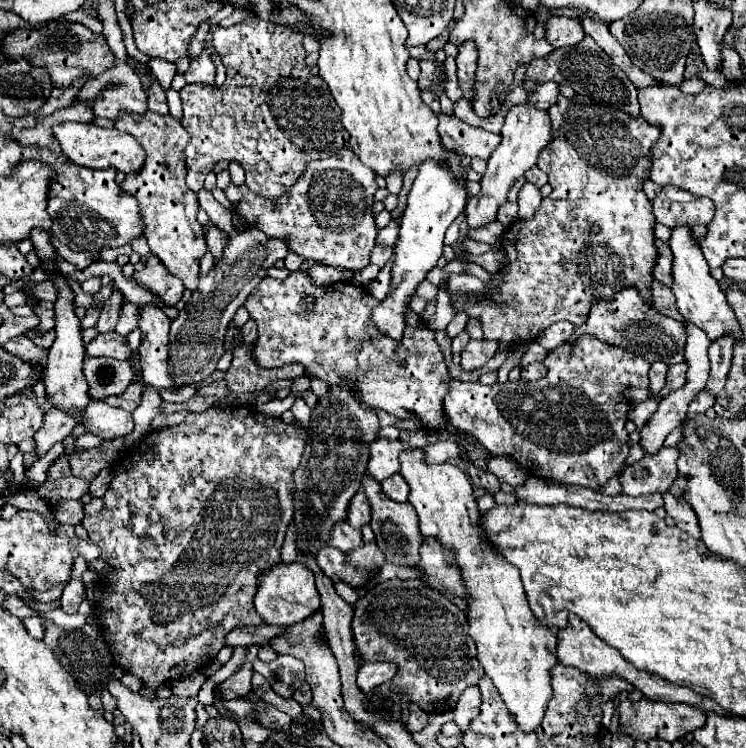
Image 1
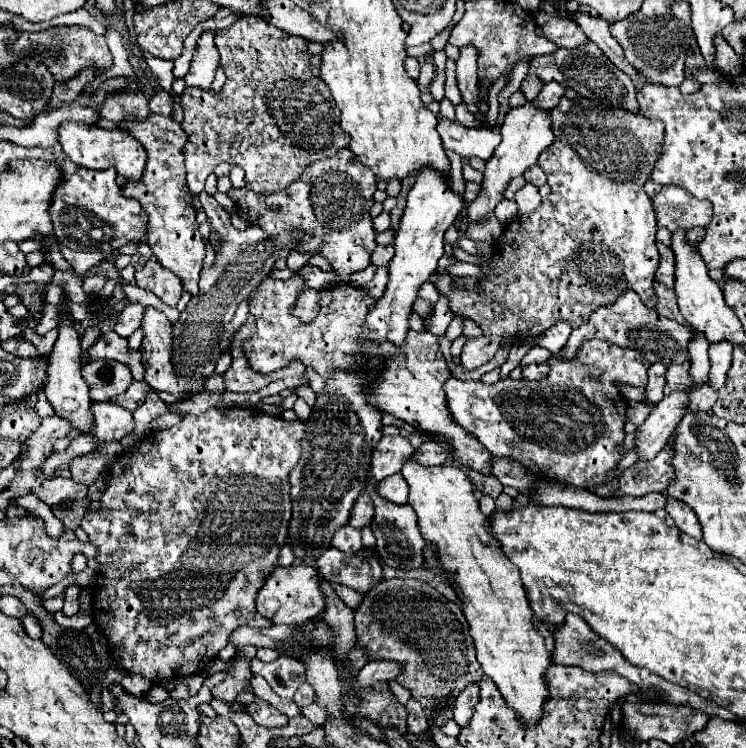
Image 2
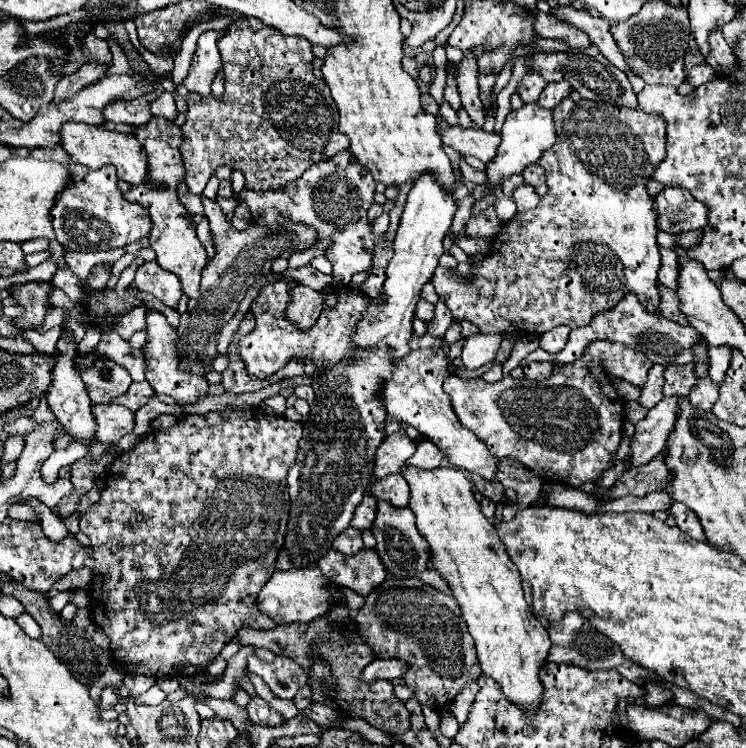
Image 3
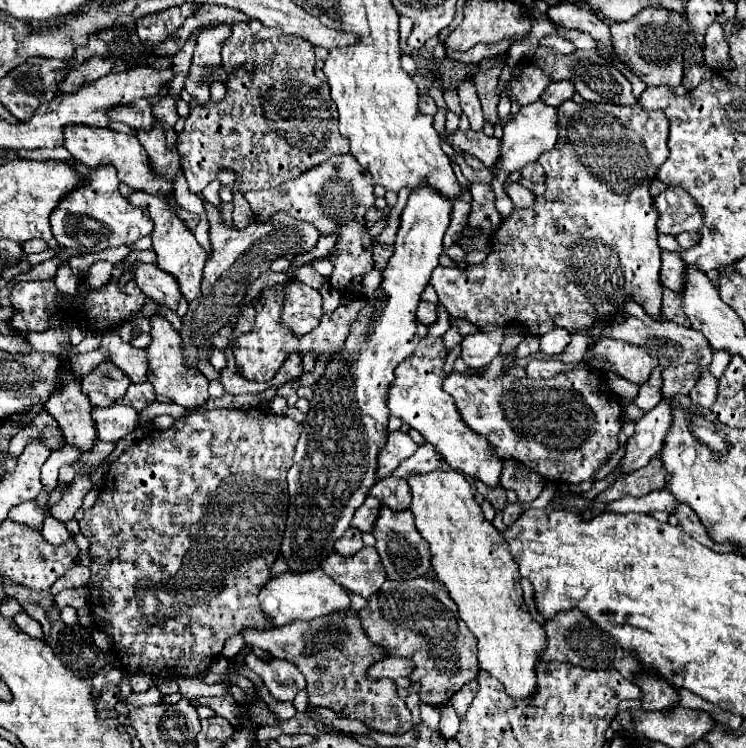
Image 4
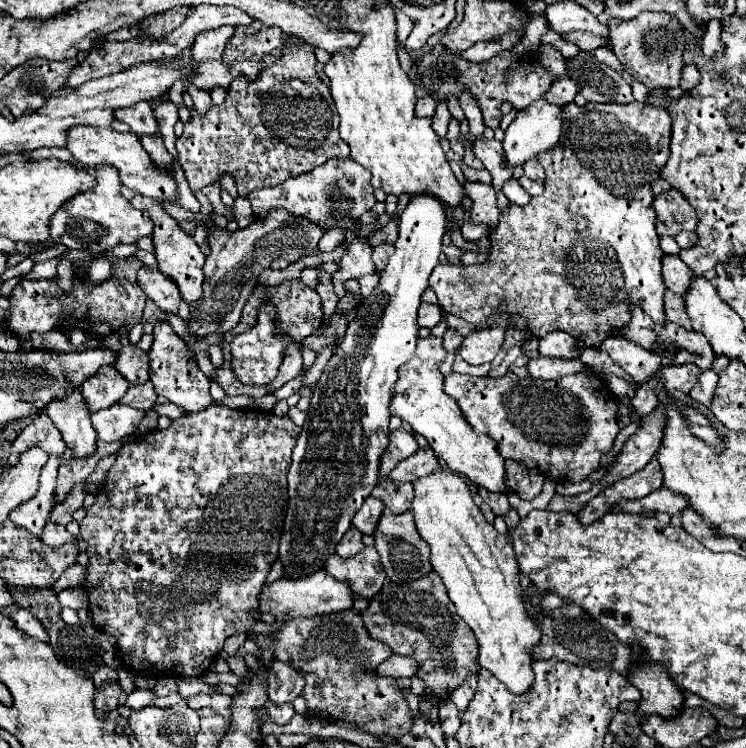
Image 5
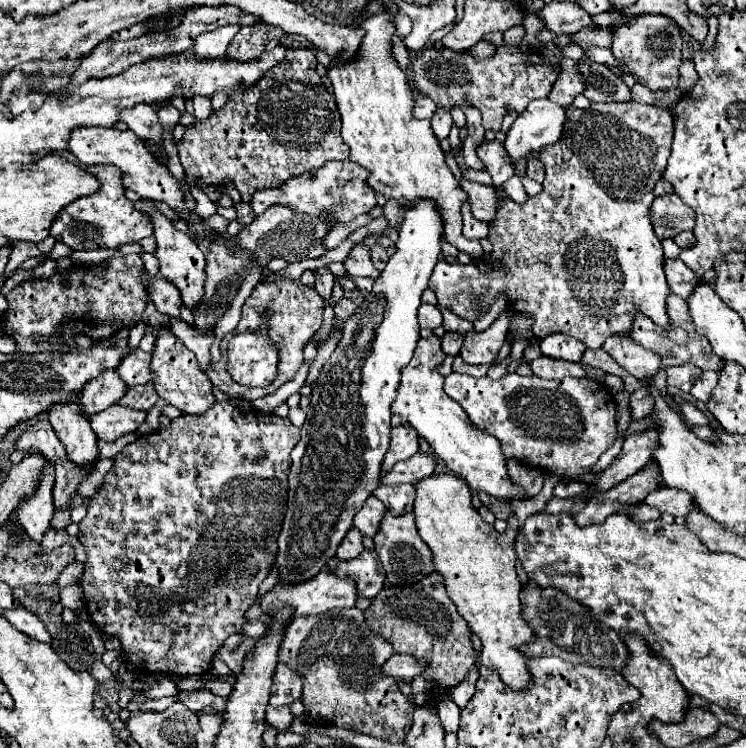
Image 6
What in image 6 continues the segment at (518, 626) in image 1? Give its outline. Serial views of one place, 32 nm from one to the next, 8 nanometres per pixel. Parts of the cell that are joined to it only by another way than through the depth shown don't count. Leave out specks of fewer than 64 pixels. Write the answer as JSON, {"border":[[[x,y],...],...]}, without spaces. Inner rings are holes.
{"border":[[[448,472],[432,474],[416,484],[414,514],[418,532],[432,550],[434,570],[442,574],[450,600],[482,642],[480,664],[496,672],[512,690],[520,692],[528,688],[532,674],[526,664],[528,656],[520,648],[534,642],[536,632],[522,616],[522,584],[516,574],[514,554],[516,530],[508,528],[500,534],[494,526],[484,522],[480,512],[472,506],[468,484]]]}

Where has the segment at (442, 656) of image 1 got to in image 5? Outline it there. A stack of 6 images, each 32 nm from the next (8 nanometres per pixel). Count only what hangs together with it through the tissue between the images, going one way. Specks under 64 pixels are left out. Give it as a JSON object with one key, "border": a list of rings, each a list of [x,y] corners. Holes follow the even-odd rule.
{"border":[[[430,572],[428,576],[406,584],[386,582],[380,596],[382,598],[370,598],[370,606],[360,612],[368,634],[374,640],[388,644],[392,654],[410,656],[418,662],[416,676],[426,684],[422,692],[424,700],[448,700],[470,674],[474,676],[478,672],[478,644],[468,624],[464,624],[464,620],[458,616],[440,576]]]}

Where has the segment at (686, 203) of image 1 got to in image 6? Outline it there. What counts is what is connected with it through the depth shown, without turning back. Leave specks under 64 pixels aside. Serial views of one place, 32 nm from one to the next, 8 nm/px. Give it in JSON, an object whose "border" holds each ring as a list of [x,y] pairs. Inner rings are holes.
{"border":[[[676,192],[664,194],[654,198],[652,224],[660,240],[674,238],[678,232],[694,228],[696,212]]]}

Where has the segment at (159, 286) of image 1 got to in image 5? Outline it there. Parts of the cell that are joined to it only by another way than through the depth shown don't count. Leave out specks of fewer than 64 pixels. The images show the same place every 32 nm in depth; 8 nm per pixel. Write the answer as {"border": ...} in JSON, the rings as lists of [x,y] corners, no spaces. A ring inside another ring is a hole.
{"border":[[[142,266],[138,272],[138,284],[146,292],[146,296],[156,302],[156,306],[160,306],[166,312],[174,312],[174,314],[178,312],[178,304],[182,296],[176,282],[172,282],[170,276],[160,274],[160,270],[156,268]]]}

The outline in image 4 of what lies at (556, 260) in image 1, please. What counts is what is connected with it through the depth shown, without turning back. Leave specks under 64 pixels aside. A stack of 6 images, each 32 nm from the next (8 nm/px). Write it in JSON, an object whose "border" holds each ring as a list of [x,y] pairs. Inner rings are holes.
{"border":[[[566,100],[562,102],[558,108],[558,142],[554,146],[554,150],[544,152],[538,162],[544,166],[546,170],[546,192],[544,196],[536,198],[536,204],[532,208],[526,210],[518,210],[514,208],[514,212],[510,214],[510,218],[502,220],[500,228],[494,232],[494,236],[490,238],[490,252],[488,258],[482,264],[474,264],[468,266],[468,270],[460,270],[456,268],[444,268],[438,266],[432,272],[430,284],[434,286],[440,302],[446,306],[446,310],[450,312],[452,318],[460,318],[460,320],[468,320],[472,324],[476,324],[482,332],[494,332],[494,330],[504,330],[510,324],[520,324],[522,330],[526,330],[528,334],[534,336],[542,336],[558,326],[574,332],[580,328],[592,328],[596,320],[612,316],[618,312],[618,306],[632,296],[640,306],[644,306],[644,310],[652,316],[652,318],[662,318],[660,314],[660,296],[662,296],[662,284],[660,284],[660,248],[658,248],[658,230],[656,230],[656,208],[652,204],[652,196],[648,192],[648,184],[650,180],[654,180],[656,168],[660,168],[660,164],[666,160],[668,156],[668,118],[664,116],[664,112],[644,112],[638,104],[636,106],[616,106],[616,104],[596,104],[596,102],[582,102],[576,104],[574,100]]]}

